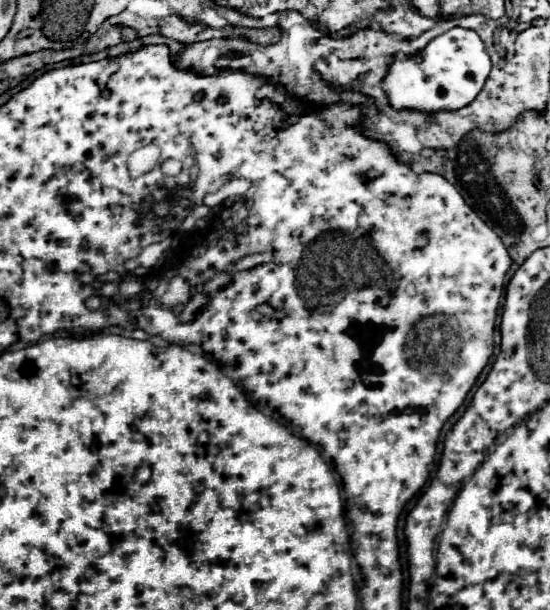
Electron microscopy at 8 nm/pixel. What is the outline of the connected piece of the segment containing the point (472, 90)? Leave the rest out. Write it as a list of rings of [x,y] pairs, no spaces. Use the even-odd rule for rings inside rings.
[[[453,27],[435,37],[419,55],[397,57],[385,77],[389,103],[395,109],[421,109],[425,113],[441,109],[461,109],[483,89],[491,69],[491,59],[481,37],[473,29]]]

